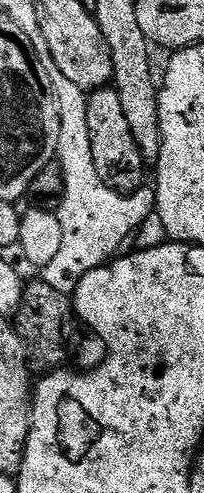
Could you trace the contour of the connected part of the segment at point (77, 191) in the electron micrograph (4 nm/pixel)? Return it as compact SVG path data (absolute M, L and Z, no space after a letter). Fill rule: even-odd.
M55 65L49 67L50 79L54 85L54 91L58 97L58 103L62 111L60 112L60 144L58 145L57 163L62 169L65 178L65 192L59 202L56 215L62 227L61 247L50 264L42 269L42 280L56 292L64 292L66 295L73 295L80 280L88 272L105 265L111 261L122 249L122 244L141 227L149 216L157 209L157 191L149 186L134 191L131 194L120 194L114 189L108 188L104 180L100 179L100 174L96 169L96 162L92 157L92 140L88 136L88 97L87 91L76 88L68 76L60 72L60 68Z

